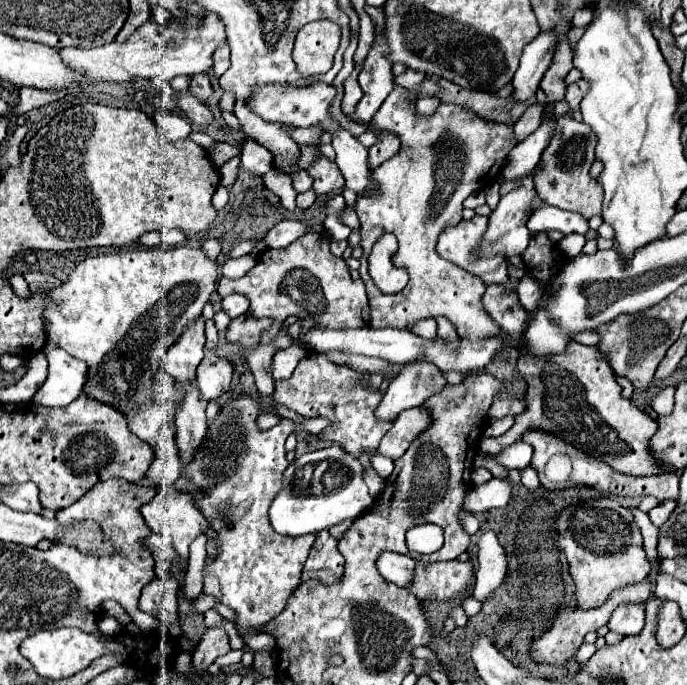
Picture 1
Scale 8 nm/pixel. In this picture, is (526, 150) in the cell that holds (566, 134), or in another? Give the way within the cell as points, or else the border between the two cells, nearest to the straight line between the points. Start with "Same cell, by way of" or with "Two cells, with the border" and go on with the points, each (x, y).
Two cells, with the border (538, 166), (543, 151), (545, 151), (547, 145), (549, 145), (550, 140), (554, 135), (554, 132), (557, 130), (557, 118)

